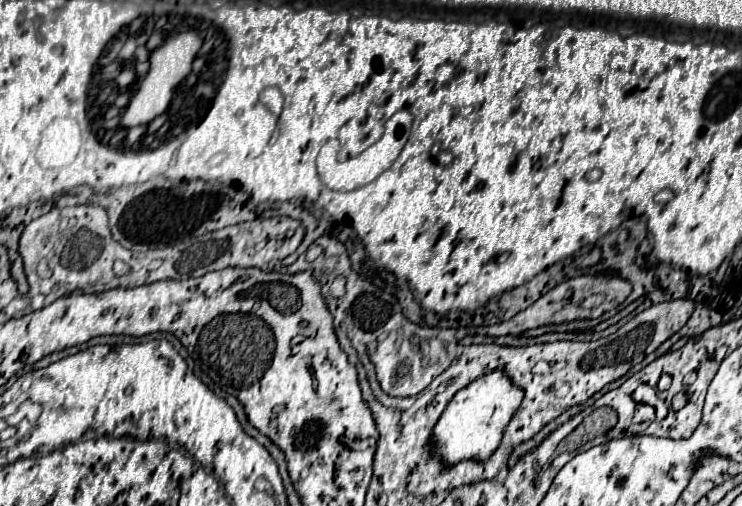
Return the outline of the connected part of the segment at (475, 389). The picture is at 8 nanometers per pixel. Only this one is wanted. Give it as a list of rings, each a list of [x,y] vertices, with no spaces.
[[[494,370],[488,376],[478,378],[464,390],[460,390],[452,402],[446,406],[442,418],[438,420],[434,428],[434,442],[436,442],[436,454],[444,458],[448,464],[466,460],[466,458],[488,458],[502,438],[502,430],[514,416],[514,410],[520,406],[522,390],[516,388],[502,370]]]

